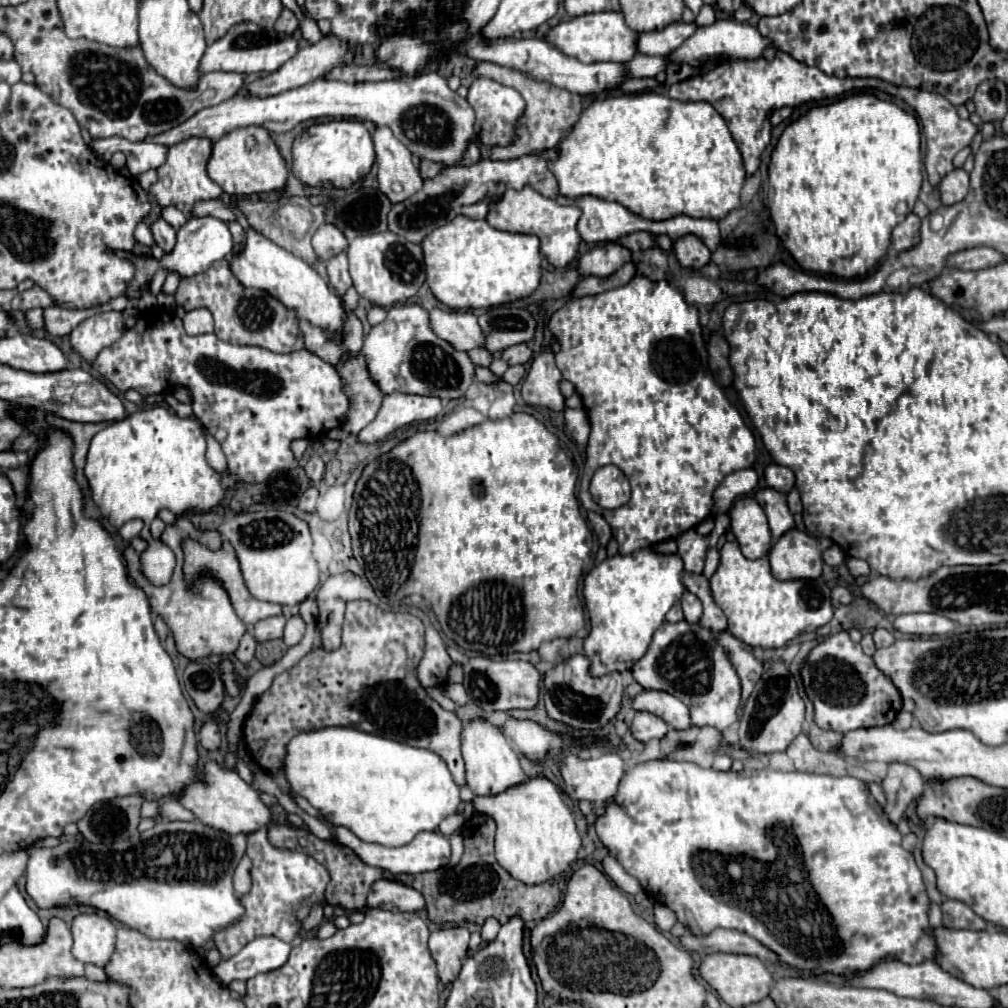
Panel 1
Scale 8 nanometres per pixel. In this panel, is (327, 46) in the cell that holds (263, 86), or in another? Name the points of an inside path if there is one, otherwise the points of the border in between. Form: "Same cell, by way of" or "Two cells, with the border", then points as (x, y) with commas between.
Same cell, by way of (272, 78)

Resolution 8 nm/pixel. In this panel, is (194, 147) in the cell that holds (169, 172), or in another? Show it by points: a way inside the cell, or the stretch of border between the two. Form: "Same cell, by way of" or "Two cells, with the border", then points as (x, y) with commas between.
Same cell, by way of (182, 160)

